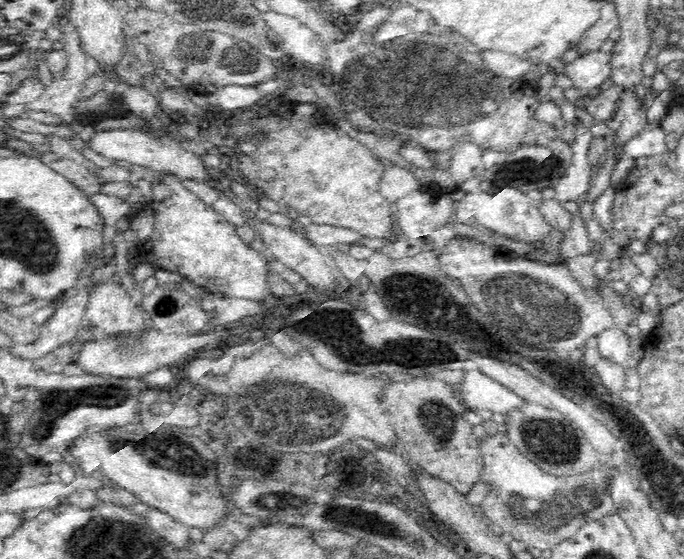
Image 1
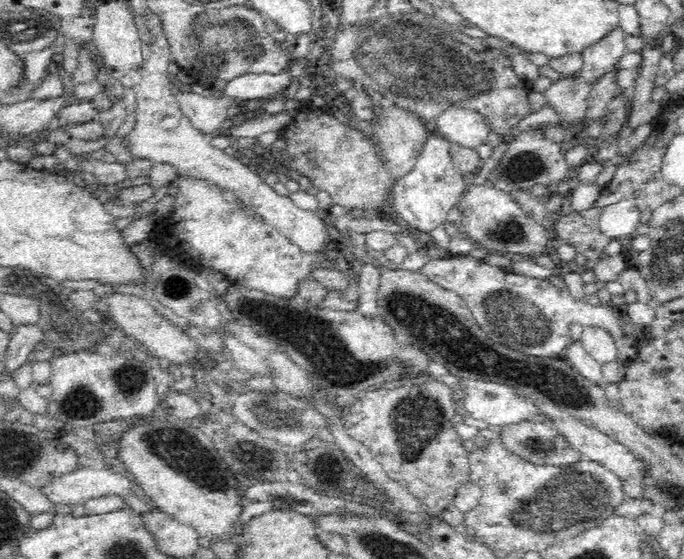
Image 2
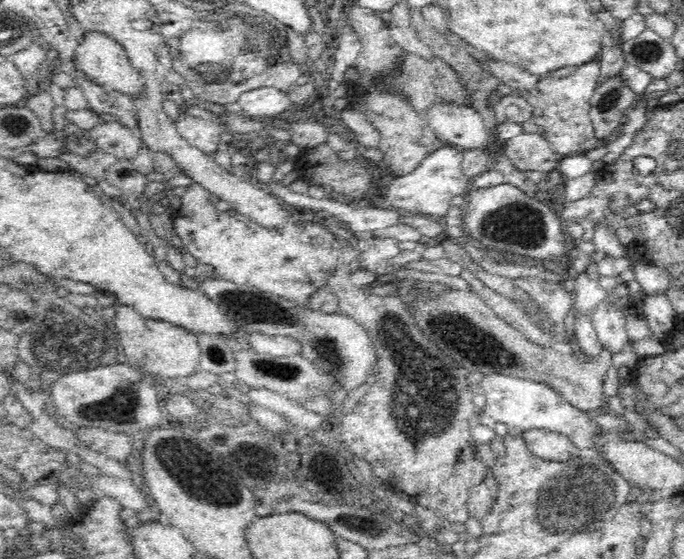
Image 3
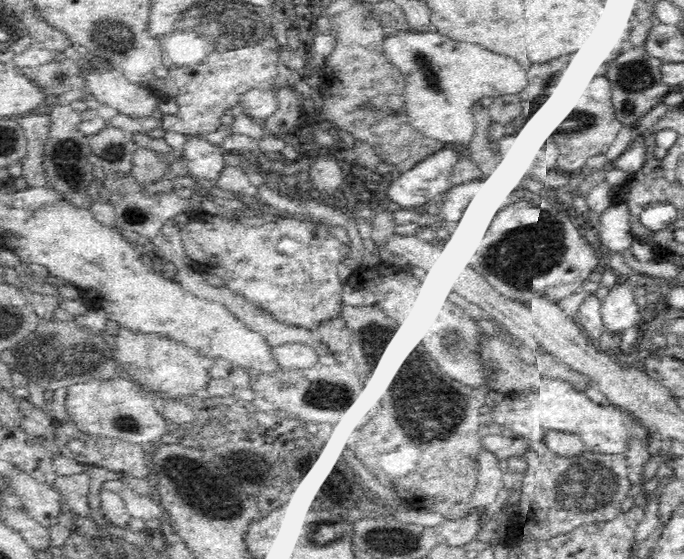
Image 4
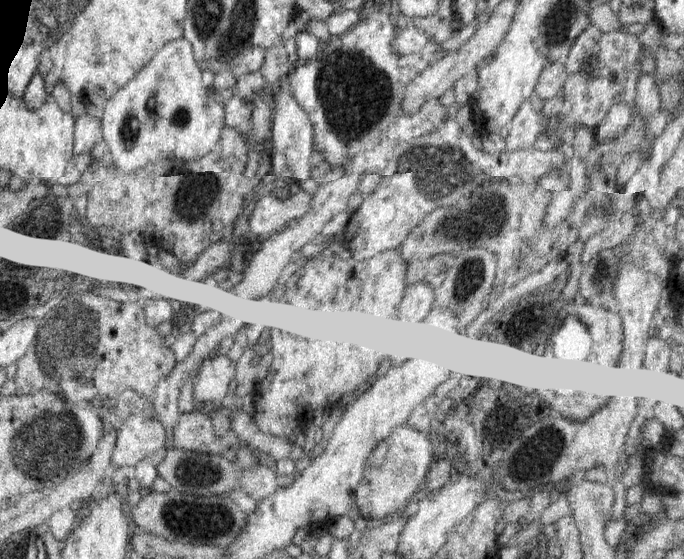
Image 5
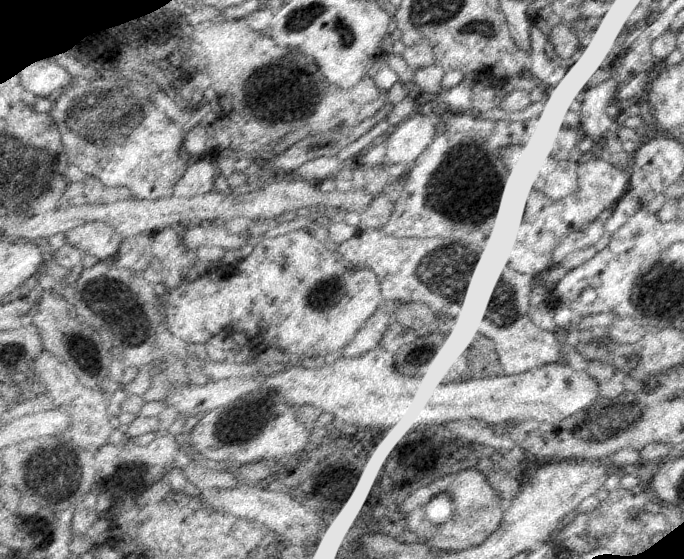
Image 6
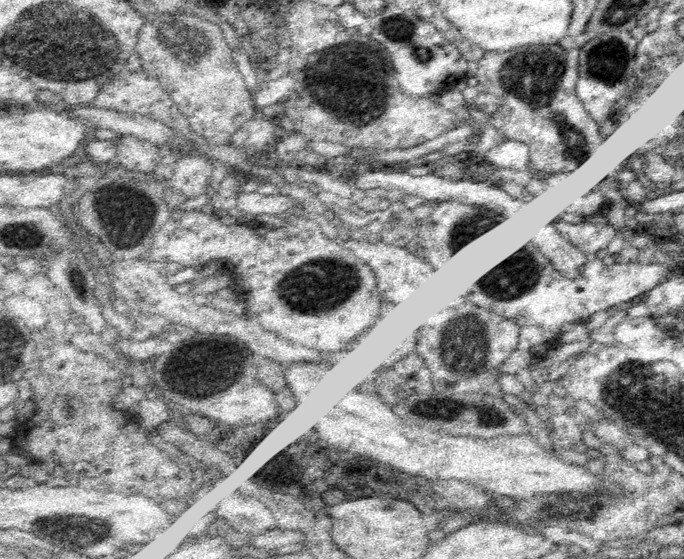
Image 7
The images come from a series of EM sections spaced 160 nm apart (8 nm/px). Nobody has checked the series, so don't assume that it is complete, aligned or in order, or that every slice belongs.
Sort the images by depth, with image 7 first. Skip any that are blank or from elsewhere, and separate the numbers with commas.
7, 6, 5, 4, 3, 2, 1

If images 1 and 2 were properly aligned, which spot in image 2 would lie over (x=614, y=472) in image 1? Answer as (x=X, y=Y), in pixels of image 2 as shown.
(x=608, y=475)

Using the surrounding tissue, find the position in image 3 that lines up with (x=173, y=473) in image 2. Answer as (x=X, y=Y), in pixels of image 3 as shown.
(x=164, y=475)

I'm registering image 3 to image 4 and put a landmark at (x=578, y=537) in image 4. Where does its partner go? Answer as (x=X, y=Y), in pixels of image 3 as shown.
(x=572, y=545)

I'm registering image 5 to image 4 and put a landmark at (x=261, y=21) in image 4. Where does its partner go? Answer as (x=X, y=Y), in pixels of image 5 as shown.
(x=75, y=301)

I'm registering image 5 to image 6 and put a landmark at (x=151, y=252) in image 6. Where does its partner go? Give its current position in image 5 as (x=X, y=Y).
(x=202, y=407)

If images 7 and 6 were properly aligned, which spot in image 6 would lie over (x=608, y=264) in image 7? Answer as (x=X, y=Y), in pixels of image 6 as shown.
(x=588, y=164)

